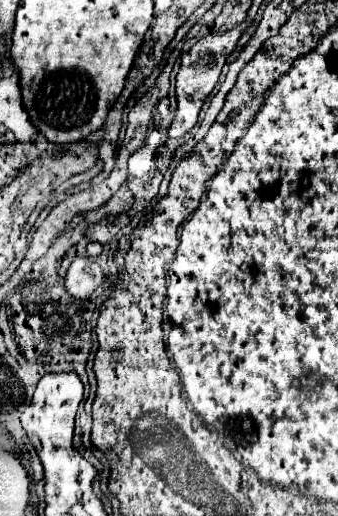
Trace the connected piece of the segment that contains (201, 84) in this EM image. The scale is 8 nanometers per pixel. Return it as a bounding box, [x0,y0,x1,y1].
[167,24,247,136]

